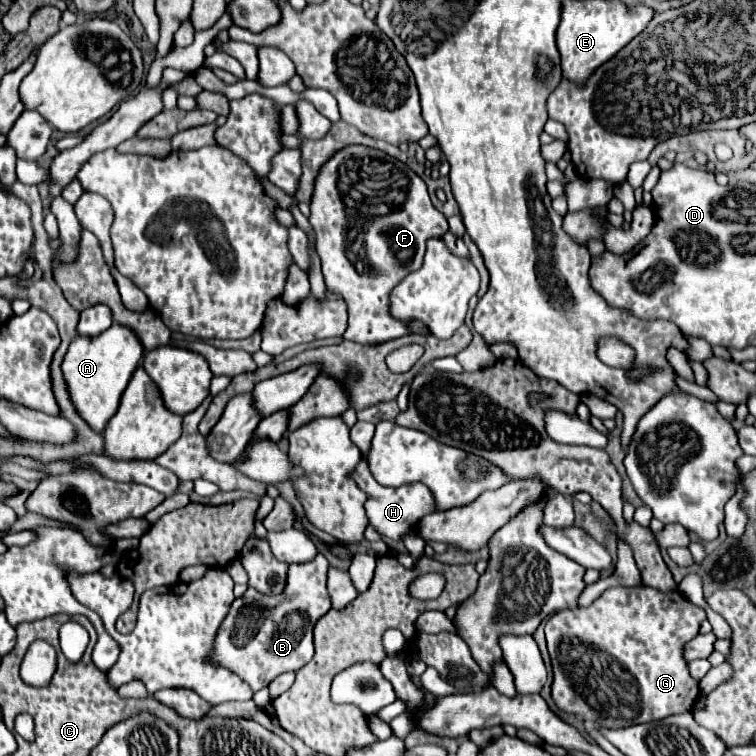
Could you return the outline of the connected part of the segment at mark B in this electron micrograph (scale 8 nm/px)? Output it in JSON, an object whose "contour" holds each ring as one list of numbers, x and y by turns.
{"contour":[[319,553,313,561,289,567,285,589,279,595,263,595,249,587,243,597,233,601,229,615,217,633,215,661,237,673,251,691,269,685,279,673,299,671,313,657,315,621,331,609,327,569,329,563,325,555]]}

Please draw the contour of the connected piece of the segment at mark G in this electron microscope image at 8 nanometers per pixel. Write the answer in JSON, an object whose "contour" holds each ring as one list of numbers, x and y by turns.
{"contour":[[643,584,623,589,607,589,589,607,575,607,555,613,545,623,547,649,553,663,553,701,555,705,573,715,581,715,585,725,603,725,619,729,627,725,639,725,669,715,685,713,693,709,699,699,699,681,691,677,683,647,691,641,705,619,705,611,695,607,679,591,657,591]]}

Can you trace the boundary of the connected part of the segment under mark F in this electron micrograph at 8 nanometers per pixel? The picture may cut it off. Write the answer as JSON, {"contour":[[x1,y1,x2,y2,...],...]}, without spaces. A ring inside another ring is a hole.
{"contour":[[349,145,347,149,341,149,321,169,315,183,309,221,315,229,315,249,321,259,325,285,331,293,339,293,347,305,349,321,347,321,343,339,377,345,377,343,397,339,403,335,413,335,413,333,431,335,431,331,422,322,418,320,402,322,393,318,389,312,389,296,393,287,397,287,409,273,417,271,423,265,427,241,433,237,443,237,449,227,445,215,437,211,435,205,431,203,427,187,423,179,417,177,417,173,413,173,407,165,403,165,397,159,391,161,383,151,367,149,363,145],[355,221,363,223,361,227,363,243,359,247,347,247,345,237,347,237,347,231,355,225]]}

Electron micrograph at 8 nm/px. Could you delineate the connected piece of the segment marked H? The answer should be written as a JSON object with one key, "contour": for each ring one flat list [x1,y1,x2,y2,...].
{"contour":[[359,461,359,465,351,473,351,479,357,483,357,487,361,491,365,491,369,495,369,499,365,503,367,519,369,519,369,525,373,525,375,531,381,537,387,537,387,539,393,539,393,541,401,541,403,535,417,531,419,521,425,515,437,511,437,503,435,503,431,491,423,483,409,483,409,485,401,485,401,487,383,487,371,477,365,461]]}

